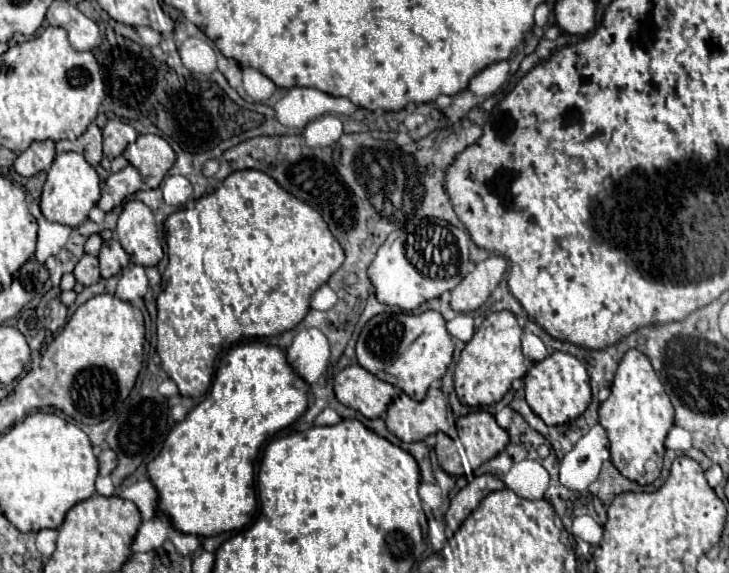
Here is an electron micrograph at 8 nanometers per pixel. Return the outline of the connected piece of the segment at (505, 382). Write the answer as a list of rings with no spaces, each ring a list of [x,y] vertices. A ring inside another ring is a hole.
[[[498,311],[484,319],[484,323],[474,333],[474,337],[466,343],[454,371],[456,393],[460,397],[460,385],[462,385],[466,405],[470,407],[494,405],[506,395],[514,379],[524,379],[526,371],[530,369],[530,361],[524,359],[522,355],[520,337],[522,337],[522,329],[510,311]]]

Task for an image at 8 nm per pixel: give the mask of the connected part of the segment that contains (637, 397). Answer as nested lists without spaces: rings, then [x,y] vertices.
[[[630,349],[620,361],[612,393],[600,405],[600,425],[606,429],[610,441],[610,459],[624,477],[640,485],[660,477],[664,439],[674,425],[674,407],[652,369],[652,363],[638,349]]]

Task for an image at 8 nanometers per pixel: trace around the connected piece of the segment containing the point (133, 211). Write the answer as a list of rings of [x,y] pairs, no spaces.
[[[132,199],[124,205],[124,211],[118,217],[116,235],[132,263],[154,267],[162,259],[154,215],[142,201]]]

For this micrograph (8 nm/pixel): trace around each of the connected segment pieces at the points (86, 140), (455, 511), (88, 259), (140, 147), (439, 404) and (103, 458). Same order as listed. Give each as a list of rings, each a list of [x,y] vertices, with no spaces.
[[[96,123],[88,125],[88,129],[84,131],[84,135],[80,137],[82,145],[84,145],[84,159],[96,167],[100,165],[100,159],[102,159],[102,131],[98,129]]]
[[[486,473],[486,475],[480,475],[476,477],[472,483],[468,483],[450,503],[450,509],[446,513],[446,523],[448,523],[448,529],[454,533],[462,521],[470,515],[472,509],[476,509],[480,505],[480,501],[496,491],[496,489],[504,489],[506,485],[502,483],[500,477],[492,477],[492,473]]]
[[[84,255],[76,267],[74,267],[74,277],[78,283],[82,283],[84,287],[98,283],[100,279],[100,271],[98,271],[98,259],[92,255]]]
[[[138,135],[138,139],[126,147],[124,157],[140,171],[150,189],[156,189],[162,183],[176,159],[172,147],[158,135]]]
[[[436,387],[428,389],[428,395],[424,401],[414,401],[410,399],[406,393],[400,393],[394,403],[388,407],[386,411],[386,427],[392,435],[396,435],[398,439],[412,443],[412,441],[424,441],[428,435],[442,431],[452,439],[457,439],[456,418],[450,409],[447,399]]]
[[[104,447],[100,457],[98,457],[98,463],[100,463],[100,475],[110,475],[118,463],[116,453],[110,447]]]

